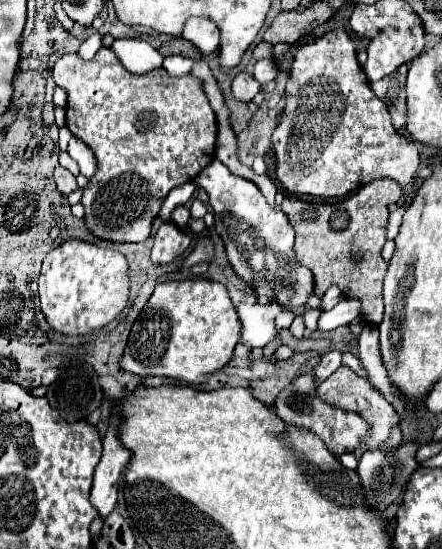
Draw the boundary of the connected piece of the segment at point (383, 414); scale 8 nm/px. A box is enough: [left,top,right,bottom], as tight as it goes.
[318,366,400,446]

